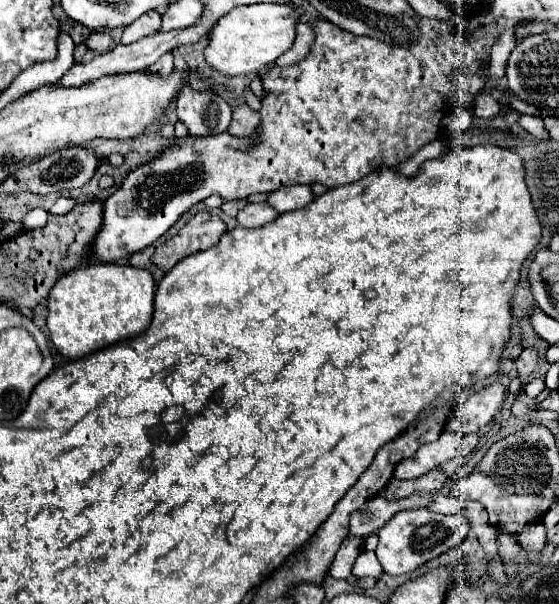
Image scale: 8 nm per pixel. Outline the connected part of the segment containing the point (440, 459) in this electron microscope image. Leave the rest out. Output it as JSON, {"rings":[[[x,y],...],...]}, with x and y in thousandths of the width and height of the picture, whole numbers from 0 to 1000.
{"rings":[[[792,712],[785,728],[771,732],[771,735],[757,735],[739,758],[717,762],[714,772],[707,772],[703,791],[710,791],[710,795],[750,791],[750,788],[764,785],[767,778],[789,772],[803,758],[835,755],[839,748],[850,745],[853,732],[857,732],[853,719],[825,722],[825,719],[803,715],[803,712]]]}

